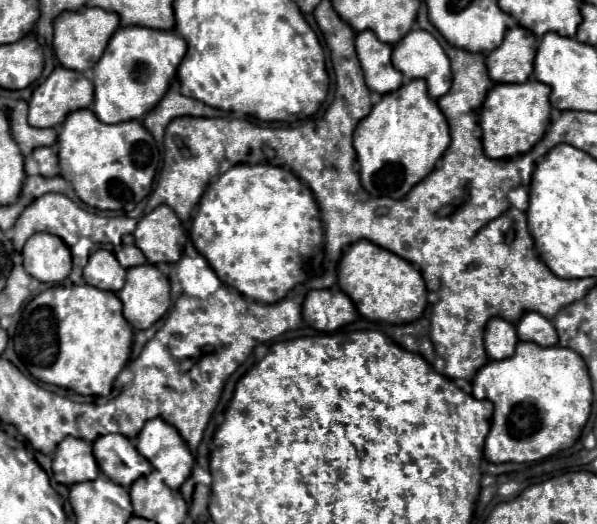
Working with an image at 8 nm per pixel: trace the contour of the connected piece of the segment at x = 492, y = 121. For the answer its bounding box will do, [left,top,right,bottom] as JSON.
[480,79,550,159]

